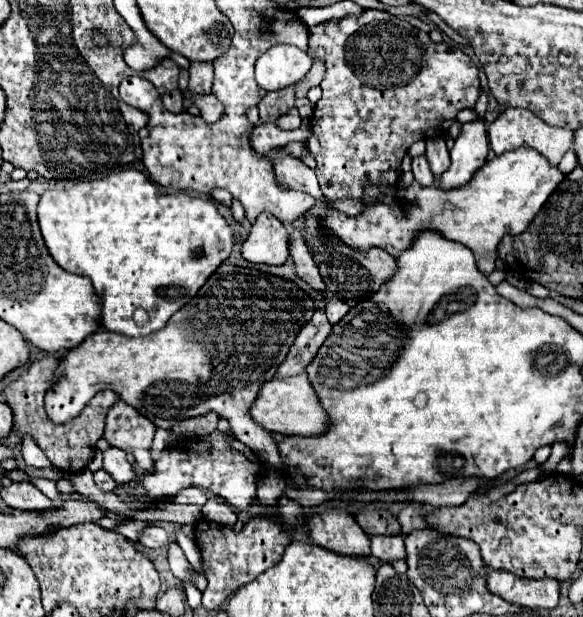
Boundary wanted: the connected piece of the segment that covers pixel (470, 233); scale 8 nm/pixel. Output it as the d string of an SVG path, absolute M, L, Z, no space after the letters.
M517 148L485 162L485 166L471 178L471 184L455 192L439 192L435 186L423 188L415 182L407 188L401 184L367 186L367 196L363 198L367 208L363 214L345 216L339 210L329 210L323 216L323 224L327 224L327 228L331 228L331 232L335 232L345 244L351 244L351 248L377 246L391 256L399 256L403 248L409 248L415 232L437 228L443 236L449 236L449 240L467 244L475 254L479 270L491 274L495 270L501 238L505 234L525 232L563 178L565 174L557 166L551 166L541 152L535 152L533 148Z

